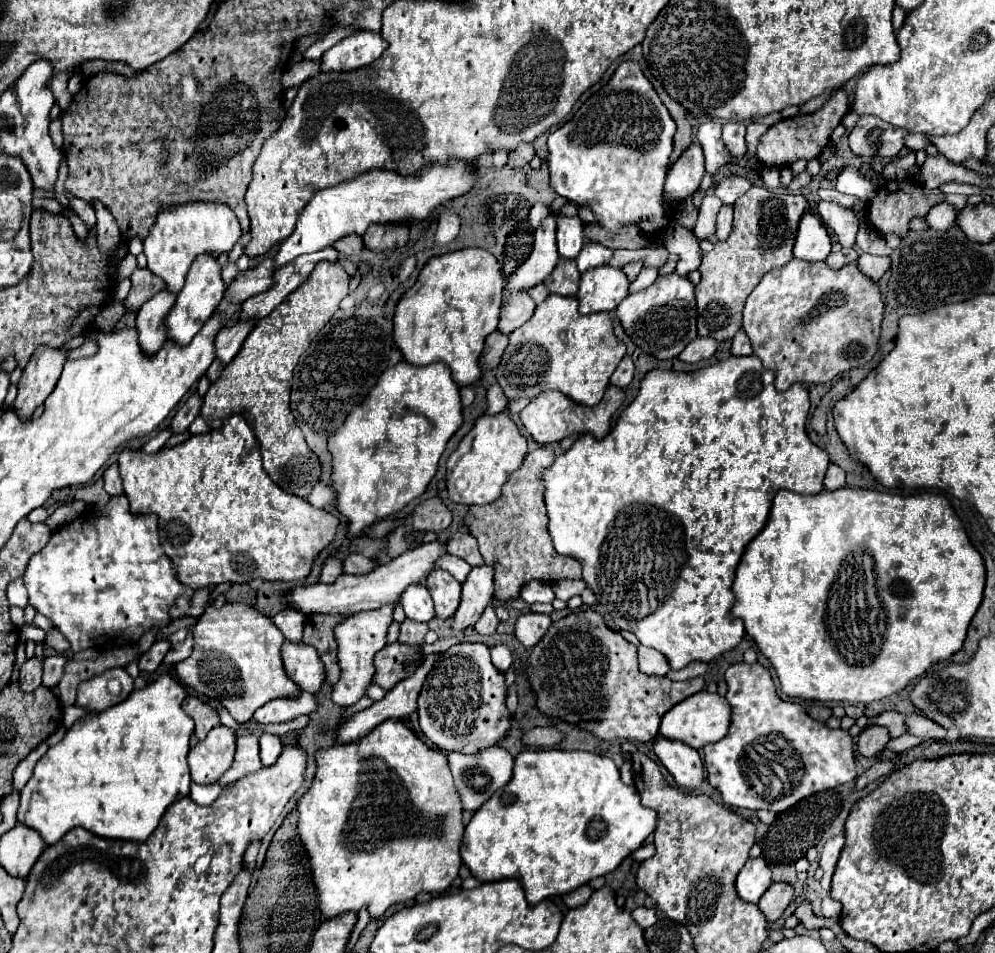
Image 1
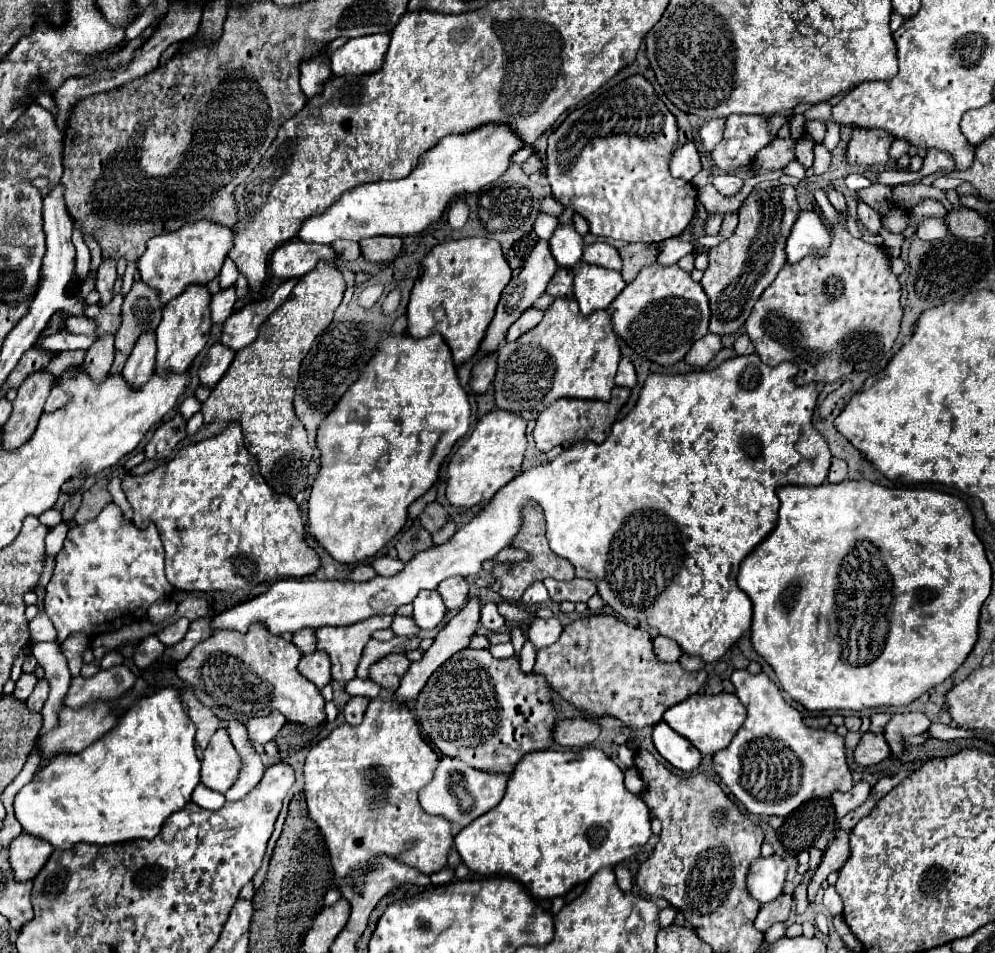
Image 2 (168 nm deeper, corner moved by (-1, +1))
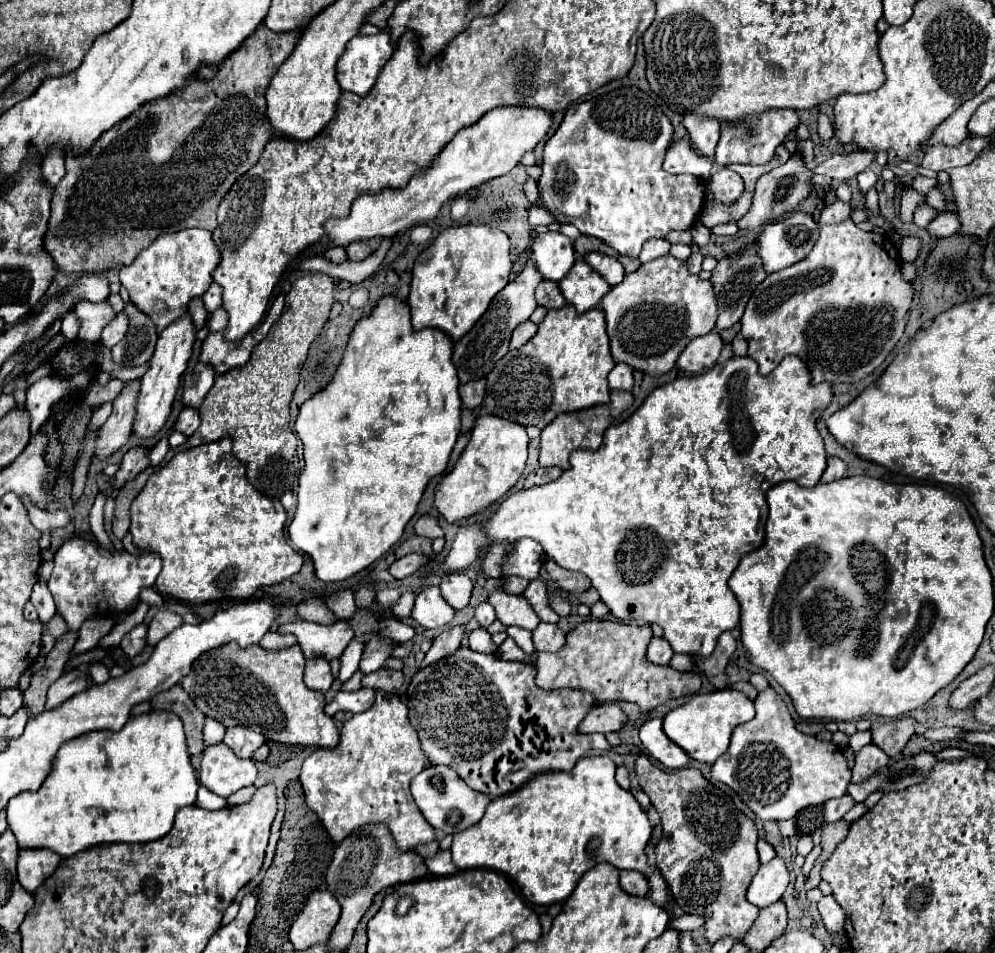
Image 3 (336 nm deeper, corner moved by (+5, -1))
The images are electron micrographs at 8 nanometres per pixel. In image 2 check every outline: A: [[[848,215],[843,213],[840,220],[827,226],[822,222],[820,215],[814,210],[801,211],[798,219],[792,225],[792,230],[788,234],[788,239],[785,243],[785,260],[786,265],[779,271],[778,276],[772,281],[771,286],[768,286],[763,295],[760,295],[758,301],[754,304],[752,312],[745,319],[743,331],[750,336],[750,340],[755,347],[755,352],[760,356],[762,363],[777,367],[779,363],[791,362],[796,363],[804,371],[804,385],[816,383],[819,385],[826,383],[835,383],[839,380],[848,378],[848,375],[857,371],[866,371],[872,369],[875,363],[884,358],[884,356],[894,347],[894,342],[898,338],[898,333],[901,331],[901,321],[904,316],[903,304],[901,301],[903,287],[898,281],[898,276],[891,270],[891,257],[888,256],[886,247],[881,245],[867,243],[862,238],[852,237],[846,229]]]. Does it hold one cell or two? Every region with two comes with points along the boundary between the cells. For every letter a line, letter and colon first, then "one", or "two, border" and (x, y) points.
A: two, border (827, 225), (828, 246), (822, 252), (807, 254), (797, 262), (787, 263)

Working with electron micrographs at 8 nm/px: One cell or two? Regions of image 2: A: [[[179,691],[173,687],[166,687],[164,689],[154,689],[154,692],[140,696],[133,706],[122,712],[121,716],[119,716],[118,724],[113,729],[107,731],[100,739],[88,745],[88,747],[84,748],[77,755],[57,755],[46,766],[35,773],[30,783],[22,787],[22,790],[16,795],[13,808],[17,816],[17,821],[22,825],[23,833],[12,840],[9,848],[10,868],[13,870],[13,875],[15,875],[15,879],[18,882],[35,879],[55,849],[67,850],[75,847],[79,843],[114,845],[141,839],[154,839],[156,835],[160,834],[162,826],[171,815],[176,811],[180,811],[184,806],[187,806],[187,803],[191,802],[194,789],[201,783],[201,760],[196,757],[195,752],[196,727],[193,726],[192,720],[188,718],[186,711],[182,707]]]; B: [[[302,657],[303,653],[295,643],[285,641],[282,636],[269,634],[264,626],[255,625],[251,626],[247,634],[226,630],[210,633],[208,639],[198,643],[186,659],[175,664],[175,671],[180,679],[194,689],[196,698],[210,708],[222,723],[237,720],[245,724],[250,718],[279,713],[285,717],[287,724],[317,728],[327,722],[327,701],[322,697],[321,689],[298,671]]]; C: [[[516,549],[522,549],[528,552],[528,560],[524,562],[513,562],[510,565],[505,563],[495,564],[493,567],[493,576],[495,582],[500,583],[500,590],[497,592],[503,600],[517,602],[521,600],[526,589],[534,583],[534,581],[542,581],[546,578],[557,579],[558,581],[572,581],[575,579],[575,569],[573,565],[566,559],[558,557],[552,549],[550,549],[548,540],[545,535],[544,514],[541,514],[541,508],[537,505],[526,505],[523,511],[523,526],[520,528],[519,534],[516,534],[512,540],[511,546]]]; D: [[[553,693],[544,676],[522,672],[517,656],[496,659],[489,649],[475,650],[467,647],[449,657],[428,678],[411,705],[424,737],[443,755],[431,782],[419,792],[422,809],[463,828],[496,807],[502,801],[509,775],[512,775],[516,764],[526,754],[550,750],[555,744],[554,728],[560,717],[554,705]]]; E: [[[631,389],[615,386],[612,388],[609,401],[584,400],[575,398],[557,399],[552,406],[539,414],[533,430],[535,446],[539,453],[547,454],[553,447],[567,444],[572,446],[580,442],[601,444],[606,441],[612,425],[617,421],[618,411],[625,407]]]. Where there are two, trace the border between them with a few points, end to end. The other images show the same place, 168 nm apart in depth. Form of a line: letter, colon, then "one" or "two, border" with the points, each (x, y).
A: two, border (23, 833), (26, 832), (43, 838), (55, 848)
B: one
C: one
D: two, border (443, 757), (452, 756), (459, 758), (469, 766), (485, 773), (504, 773), (508, 775)
E: one

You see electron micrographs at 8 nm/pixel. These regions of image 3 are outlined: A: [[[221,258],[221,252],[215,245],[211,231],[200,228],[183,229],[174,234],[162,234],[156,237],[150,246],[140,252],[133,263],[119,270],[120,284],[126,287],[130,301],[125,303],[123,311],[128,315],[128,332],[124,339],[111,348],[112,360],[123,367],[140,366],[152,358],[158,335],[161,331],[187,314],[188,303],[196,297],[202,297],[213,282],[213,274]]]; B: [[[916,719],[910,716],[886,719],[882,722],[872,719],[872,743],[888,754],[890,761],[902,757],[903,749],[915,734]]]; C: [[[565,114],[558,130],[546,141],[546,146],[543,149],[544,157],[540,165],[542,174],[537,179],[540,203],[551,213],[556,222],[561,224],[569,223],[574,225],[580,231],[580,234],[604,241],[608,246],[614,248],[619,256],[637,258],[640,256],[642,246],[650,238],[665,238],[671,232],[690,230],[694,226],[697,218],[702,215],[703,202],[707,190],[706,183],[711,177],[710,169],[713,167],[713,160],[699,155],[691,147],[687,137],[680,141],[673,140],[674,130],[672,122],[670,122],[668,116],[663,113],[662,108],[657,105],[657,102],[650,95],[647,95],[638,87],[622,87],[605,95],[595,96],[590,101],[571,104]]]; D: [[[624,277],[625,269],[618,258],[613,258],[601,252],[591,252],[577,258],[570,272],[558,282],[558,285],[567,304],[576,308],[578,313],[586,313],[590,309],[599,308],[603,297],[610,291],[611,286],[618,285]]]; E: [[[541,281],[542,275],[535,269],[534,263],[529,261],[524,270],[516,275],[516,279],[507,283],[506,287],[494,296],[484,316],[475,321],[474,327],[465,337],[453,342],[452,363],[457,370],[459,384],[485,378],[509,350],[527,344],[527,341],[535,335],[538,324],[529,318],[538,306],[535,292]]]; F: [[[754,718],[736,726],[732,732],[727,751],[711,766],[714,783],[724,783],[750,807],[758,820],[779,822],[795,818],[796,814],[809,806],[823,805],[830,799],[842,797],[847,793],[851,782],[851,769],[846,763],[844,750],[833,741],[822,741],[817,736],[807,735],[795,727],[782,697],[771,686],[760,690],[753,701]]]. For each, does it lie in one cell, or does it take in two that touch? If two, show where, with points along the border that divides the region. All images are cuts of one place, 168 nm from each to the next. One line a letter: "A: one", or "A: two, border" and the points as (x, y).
A: two, border (132, 300), (137, 308), (150, 318), (158, 333)
B: one
C: two, border (673, 140), (665, 150), (662, 168), (674, 174), (693, 174), (706, 181)
D: two, border (580, 258), (589, 264), (610, 286)
E: two, border (528, 320), (526, 319), (520, 323), (511, 333), (508, 343), (509, 349)
F: one

